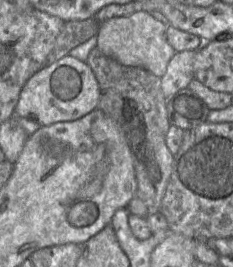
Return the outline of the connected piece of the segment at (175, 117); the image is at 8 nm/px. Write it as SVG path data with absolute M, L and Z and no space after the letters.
M188 87L166 98L168 121L182 130L189 130L207 121L209 107Z

